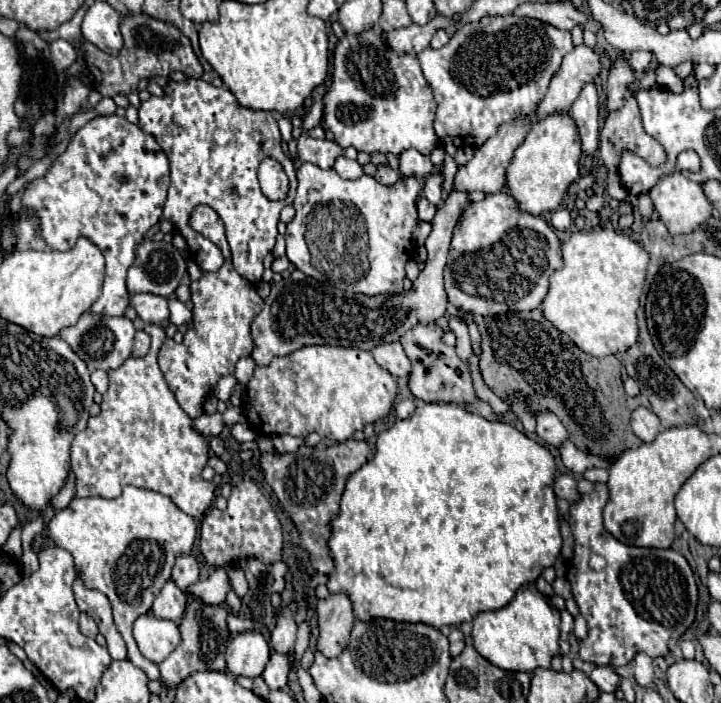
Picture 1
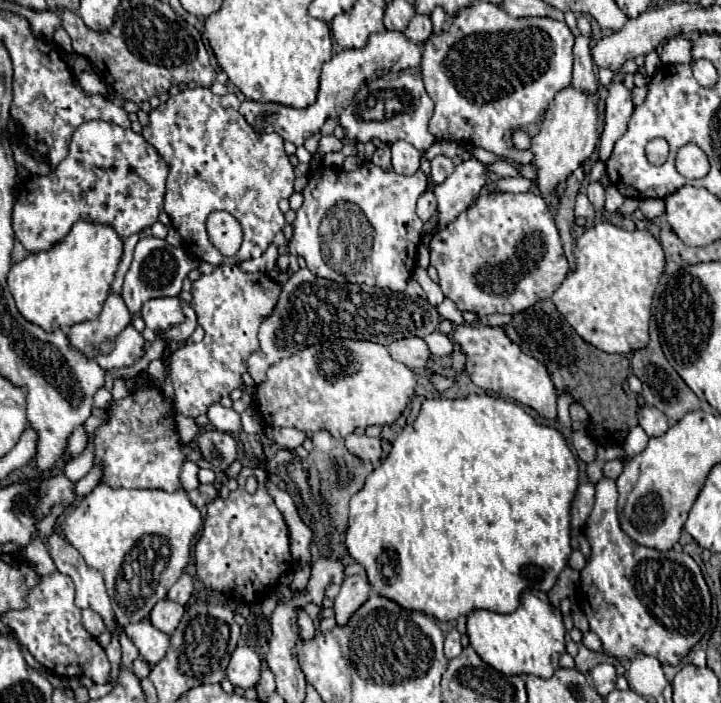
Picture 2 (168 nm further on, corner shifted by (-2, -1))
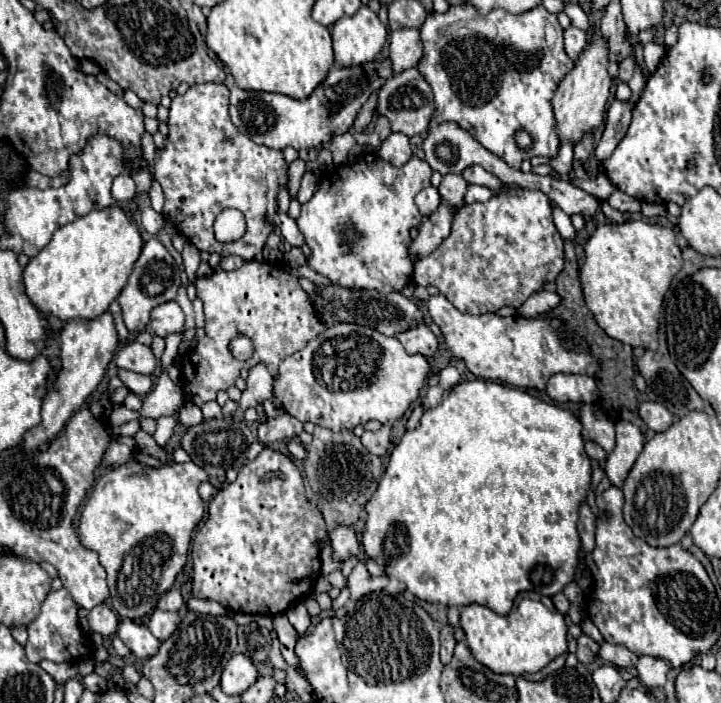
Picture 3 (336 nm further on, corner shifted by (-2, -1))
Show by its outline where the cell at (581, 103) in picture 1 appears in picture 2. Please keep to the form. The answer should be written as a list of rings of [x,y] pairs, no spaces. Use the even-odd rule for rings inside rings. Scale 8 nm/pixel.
[[[578,36],[574,44],[574,78],[572,88],[584,92],[584,94],[596,94],[598,92],[598,80],[594,76],[594,62],[590,60],[590,38]]]

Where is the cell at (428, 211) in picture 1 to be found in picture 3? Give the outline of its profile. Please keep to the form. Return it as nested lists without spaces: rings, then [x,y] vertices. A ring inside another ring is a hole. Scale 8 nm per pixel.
[[[428,186],[416,194],[416,206],[422,216],[430,216],[440,206],[440,194],[436,188]]]

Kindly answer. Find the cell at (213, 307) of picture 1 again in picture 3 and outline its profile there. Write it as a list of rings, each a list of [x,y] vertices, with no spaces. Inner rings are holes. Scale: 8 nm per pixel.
[[[251,260],[233,271],[216,270],[210,278],[196,278],[194,284],[198,288],[198,298],[204,302],[206,336],[198,342],[192,354],[188,352],[180,358],[180,368],[186,398],[196,406],[216,400],[218,390],[230,388],[242,368],[264,364],[276,378],[278,366],[288,354],[302,350],[312,338],[326,330],[310,296],[302,290],[298,276],[288,274],[283,264],[271,266],[268,262]],[[236,334],[248,334],[254,342],[254,356],[246,362],[240,362],[230,354],[230,340]],[[190,364],[196,366],[192,384]]]

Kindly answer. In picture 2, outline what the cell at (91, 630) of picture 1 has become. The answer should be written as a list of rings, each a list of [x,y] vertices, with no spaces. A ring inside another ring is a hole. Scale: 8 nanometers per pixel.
[[[82,610],[82,626],[84,626],[86,632],[88,632],[90,636],[94,636],[94,638],[98,638],[98,636],[106,630],[102,618],[100,618],[94,610]]]

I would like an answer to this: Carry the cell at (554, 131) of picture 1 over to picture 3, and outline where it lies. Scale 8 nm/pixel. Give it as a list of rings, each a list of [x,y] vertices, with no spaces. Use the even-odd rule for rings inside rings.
[[[592,34],[588,46],[578,56],[574,68],[564,76],[554,94],[554,114],[558,122],[558,136],[562,142],[576,144],[588,130],[596,130],[606,112],[612,78],[608,76],[608,40],[602,34]]]

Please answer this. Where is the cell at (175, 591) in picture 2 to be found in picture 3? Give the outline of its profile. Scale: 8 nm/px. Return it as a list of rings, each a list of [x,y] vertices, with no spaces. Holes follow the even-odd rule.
[[[172,588],[170,592],[166,592],[166,594],[158,600],[158,604],[156,604],[156,608],[168,610],[168,612],[178,612],[182,606],[184,606],[182,594],[180,594],[180,590],[176,590],[176,588]]]

